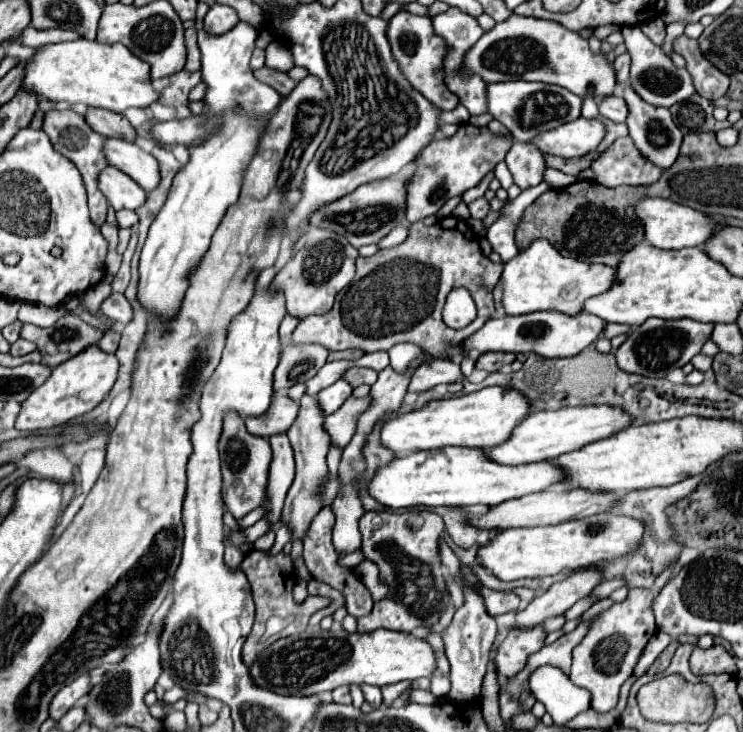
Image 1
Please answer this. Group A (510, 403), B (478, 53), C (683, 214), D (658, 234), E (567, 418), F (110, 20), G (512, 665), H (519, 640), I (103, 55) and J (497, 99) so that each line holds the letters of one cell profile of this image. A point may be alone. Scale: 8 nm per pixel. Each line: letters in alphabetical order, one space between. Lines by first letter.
A
B
C D
E
F
G H
I
J

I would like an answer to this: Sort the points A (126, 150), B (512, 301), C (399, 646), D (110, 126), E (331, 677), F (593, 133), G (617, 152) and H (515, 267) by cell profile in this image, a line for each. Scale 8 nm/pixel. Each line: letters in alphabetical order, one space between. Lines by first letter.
A
B H
C E
D
F
G

